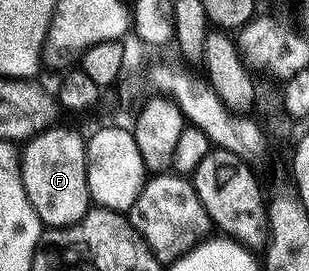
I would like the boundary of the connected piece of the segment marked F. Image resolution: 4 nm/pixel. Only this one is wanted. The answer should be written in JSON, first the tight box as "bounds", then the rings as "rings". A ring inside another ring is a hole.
{"bounds":[21,125,91,228],"rings":[[[54,125],[40,131],[24,144],[21,156],[23,189],[27,189],[27,201],[35,209],[46,228],[75,225],[91,209],[87,185],[86,136],[69,127]]]}

